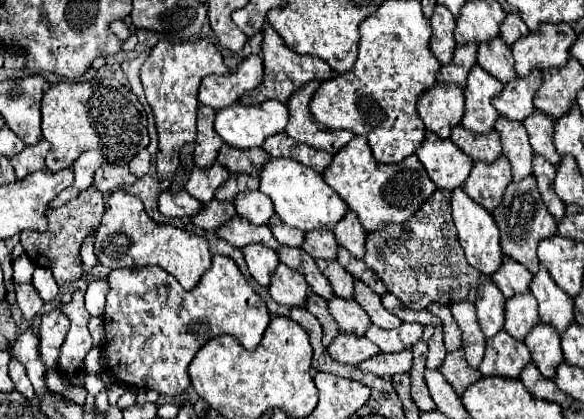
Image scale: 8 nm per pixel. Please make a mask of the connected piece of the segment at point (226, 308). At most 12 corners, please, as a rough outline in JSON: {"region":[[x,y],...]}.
{"region":[[213,255],[185,291],[161,267],[113,269],[103,313],[121,383],[181,395],[217,335],[255,349],[263,299]]}

